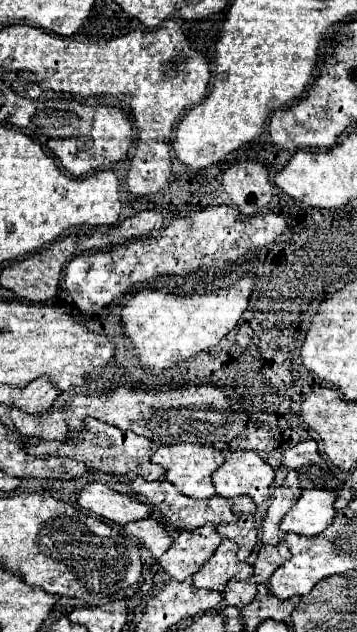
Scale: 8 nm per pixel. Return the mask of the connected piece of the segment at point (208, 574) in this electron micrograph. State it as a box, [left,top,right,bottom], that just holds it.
[192,539,252,591]

